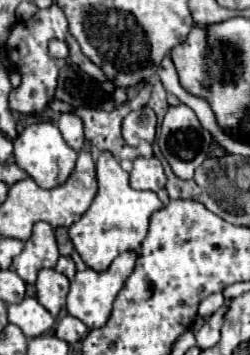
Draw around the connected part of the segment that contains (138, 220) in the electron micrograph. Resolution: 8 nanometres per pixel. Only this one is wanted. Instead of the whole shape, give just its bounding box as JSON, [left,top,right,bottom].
[67,151,163,271]

